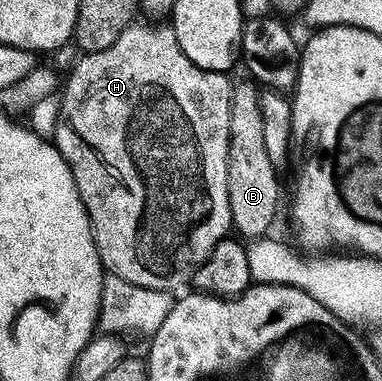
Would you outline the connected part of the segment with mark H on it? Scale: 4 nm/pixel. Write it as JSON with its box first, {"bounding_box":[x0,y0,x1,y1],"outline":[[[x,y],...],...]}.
{"bounding_box":[54,19,233,291],"outline":[[[142,19],[130,24],[110,47],[97,53],[84,53],[71,66],[62,85],[60,98],[60,118],[56,124],[54,144],[57,151],[66,159],[78,187],[78,195],[88,212],[92,224],[94,243],[98,247],[100,262],[108,273],[126,279],[147,289],[176,291],[179,285],[193,280],[196,272],[206,263],[219,241],[229,236],[233,228],[230,195],[227,194],[227,165],[230,155],[230,113],[233,82],[228,73],[206,71],[186,59],[186,51],[178,43],[171,24],[147,25]]]}

